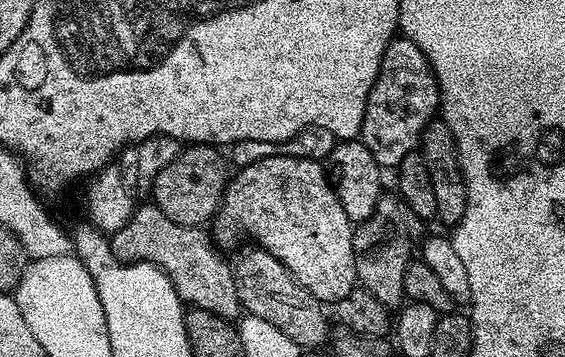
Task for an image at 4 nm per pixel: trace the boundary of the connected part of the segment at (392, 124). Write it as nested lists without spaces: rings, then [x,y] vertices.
[[[393,38],[386,46],[386,54],[382,54],[382,66],[378,70],[378,78],[368,95],[358,137],[360,143],[366,146],[366,150],[370,150],[370,154],[374,154],[374,162],[378,162],[381,169],[395,170],[400,167],[402,158],[406,158],[406,154],[419,149],[420,139],[426,126],[437,119],[439,112],[440,87],[426,54],[422,54],[422,50],[414,46],[414,42]]]

